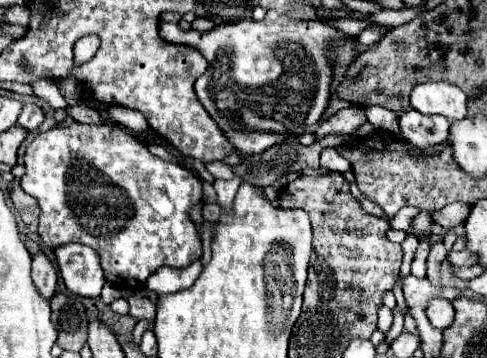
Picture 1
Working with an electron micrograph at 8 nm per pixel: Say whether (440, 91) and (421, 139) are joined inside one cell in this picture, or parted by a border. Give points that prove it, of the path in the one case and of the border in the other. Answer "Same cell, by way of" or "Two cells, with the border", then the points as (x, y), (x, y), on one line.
Two cells, with the border (410, 107), (418, 110), (421, 114), (445, 116), (451, 122)

